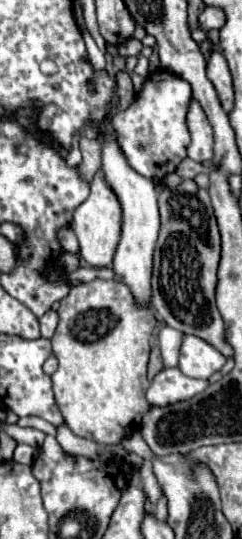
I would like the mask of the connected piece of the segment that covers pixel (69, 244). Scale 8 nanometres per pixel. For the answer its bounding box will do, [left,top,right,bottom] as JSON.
[57,227,79,253]

